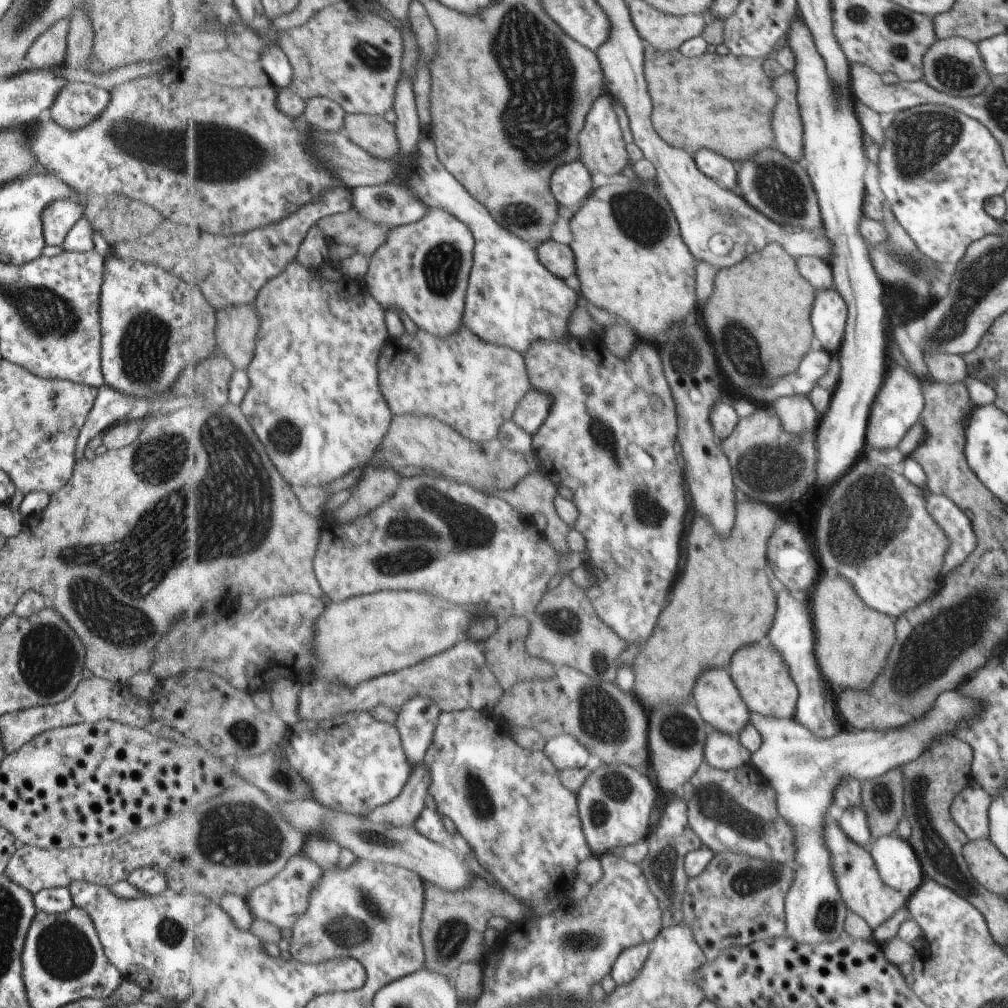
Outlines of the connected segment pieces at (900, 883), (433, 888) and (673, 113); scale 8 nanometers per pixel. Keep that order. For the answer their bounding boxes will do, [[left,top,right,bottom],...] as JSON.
[[868,836,921,898],[421,876,527,978],[645,44,779,163]]

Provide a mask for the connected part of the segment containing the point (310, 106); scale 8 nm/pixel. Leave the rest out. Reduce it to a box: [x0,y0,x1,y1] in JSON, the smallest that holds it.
[302,96,346,133]

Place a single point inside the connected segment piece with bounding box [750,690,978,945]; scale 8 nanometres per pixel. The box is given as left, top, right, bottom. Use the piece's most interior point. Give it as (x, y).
(803, 769)

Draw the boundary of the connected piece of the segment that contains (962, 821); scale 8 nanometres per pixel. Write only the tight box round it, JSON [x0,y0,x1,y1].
[949,781,991,840]

